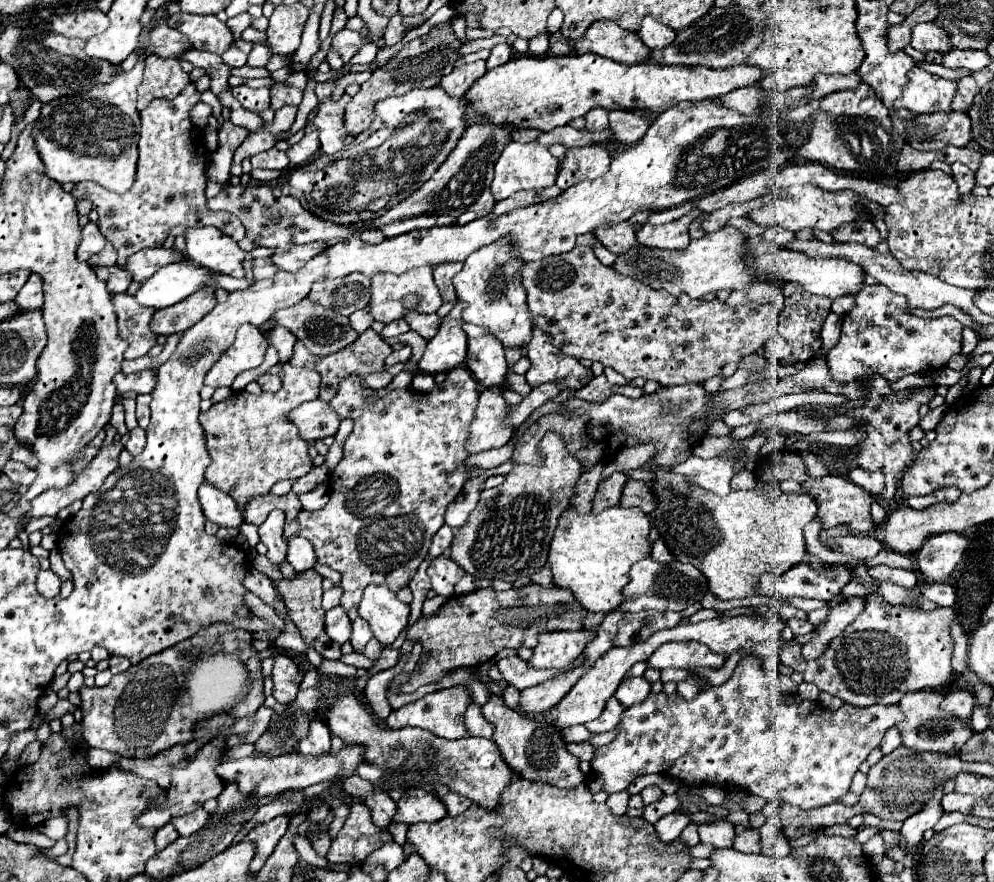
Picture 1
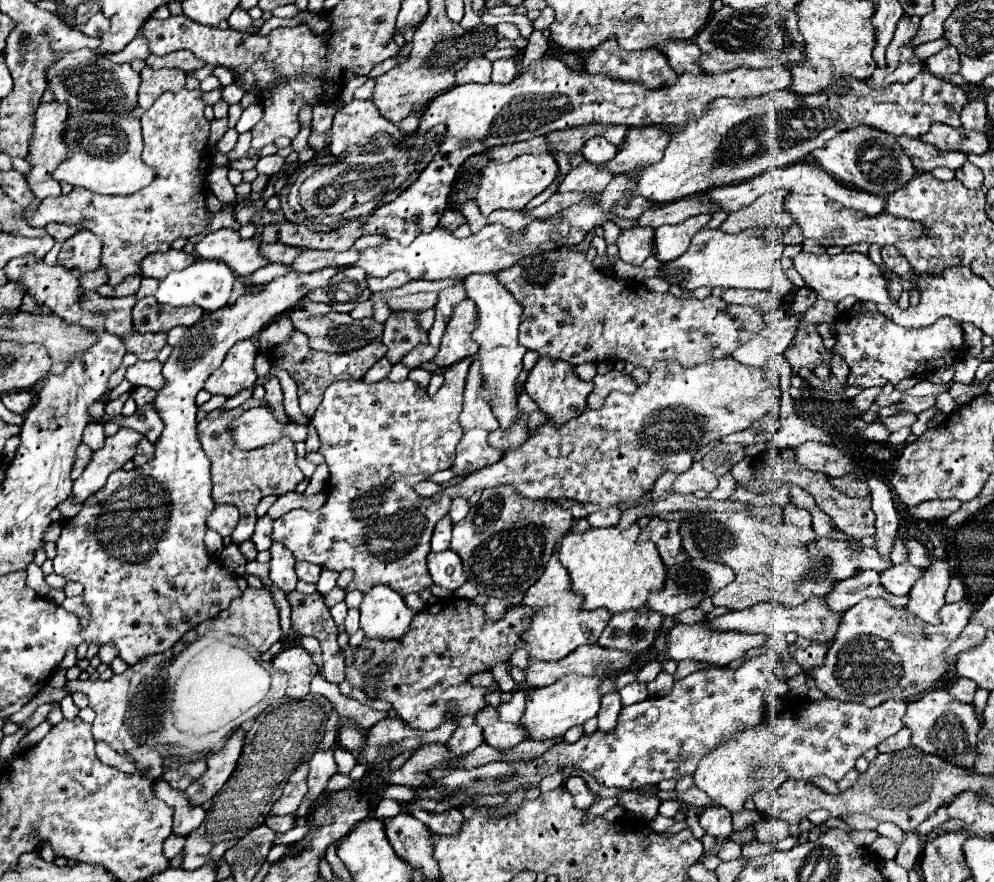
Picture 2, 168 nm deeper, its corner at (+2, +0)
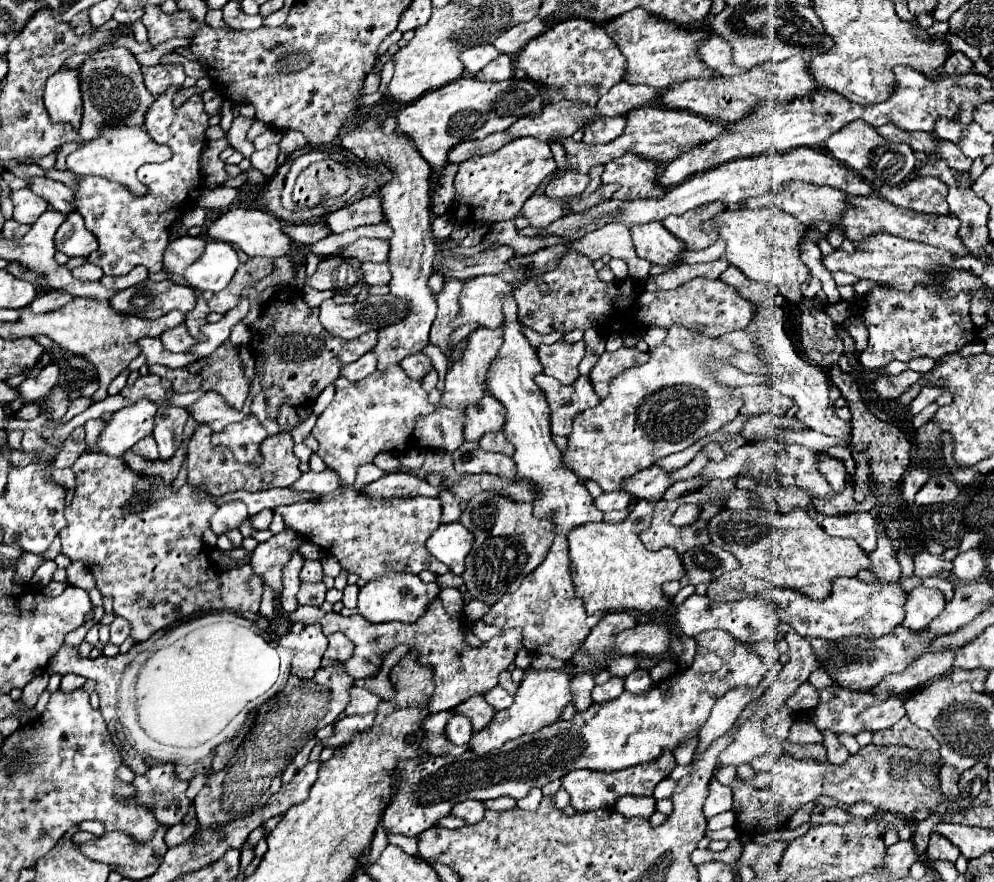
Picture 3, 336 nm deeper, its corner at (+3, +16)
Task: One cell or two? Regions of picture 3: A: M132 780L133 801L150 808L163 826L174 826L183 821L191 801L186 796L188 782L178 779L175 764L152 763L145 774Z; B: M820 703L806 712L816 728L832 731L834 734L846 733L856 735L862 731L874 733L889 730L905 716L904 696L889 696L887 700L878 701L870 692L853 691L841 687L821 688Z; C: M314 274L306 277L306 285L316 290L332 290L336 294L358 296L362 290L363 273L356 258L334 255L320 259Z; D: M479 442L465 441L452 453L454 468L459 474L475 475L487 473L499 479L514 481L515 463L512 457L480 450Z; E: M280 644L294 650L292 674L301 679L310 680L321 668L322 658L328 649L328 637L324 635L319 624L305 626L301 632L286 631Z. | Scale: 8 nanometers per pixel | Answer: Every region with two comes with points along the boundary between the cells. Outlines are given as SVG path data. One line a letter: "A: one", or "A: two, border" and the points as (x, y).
A: one
B: one
C: one
D: one
E: one

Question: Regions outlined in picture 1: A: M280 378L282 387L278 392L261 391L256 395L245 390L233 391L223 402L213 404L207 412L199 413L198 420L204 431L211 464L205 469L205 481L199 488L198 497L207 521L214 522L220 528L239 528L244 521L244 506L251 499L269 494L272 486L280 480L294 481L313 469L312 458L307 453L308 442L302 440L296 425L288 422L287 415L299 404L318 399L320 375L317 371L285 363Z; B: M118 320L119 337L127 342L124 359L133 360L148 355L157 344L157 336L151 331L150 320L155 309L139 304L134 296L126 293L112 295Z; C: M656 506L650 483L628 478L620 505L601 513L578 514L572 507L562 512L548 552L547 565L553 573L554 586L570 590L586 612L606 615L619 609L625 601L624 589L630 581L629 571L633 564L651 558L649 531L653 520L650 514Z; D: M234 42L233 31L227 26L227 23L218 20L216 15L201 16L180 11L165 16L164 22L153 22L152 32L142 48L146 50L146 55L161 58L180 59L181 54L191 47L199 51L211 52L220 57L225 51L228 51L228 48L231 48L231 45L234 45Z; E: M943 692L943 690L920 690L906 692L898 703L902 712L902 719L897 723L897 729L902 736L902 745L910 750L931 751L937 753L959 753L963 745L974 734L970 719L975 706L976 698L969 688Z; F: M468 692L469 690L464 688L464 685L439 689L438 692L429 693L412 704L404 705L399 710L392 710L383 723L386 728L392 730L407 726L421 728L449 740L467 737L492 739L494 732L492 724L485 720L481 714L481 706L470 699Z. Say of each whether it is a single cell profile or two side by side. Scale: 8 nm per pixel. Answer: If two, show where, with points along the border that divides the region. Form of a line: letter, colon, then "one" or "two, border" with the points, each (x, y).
A: two, border (205, 481), (225, 491), (235, 502), (237, 509), (242, 513)
B: one
C: two, border (620, 505), (639, 507), (649, 515)
D: two, border (162, 22), (177, 29), (191, 46)
E: two, border (945, 692), (940, 706), (958, 718), (968, 720)
F: two, border (471, 700), (464, 711), (463, 717), (464, 728), (470, 736)

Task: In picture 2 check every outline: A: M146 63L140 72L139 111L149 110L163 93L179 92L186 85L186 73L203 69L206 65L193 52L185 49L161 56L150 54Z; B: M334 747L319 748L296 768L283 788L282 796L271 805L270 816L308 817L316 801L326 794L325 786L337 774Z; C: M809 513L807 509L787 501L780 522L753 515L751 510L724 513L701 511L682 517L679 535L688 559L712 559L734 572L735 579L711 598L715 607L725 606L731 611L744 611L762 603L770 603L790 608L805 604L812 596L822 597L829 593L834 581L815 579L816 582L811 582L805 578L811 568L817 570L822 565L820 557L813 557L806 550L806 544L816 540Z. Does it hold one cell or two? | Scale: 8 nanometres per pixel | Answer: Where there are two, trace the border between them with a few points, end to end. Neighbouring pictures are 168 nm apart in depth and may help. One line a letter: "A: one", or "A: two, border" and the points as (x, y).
A: two, border (147, 65), (149, 64), (156, 68), (164, 66), (178, 67), (186, 72)
B: two, border (306, 762), (305, 783), (307, 791), (294, 815)
C: one

